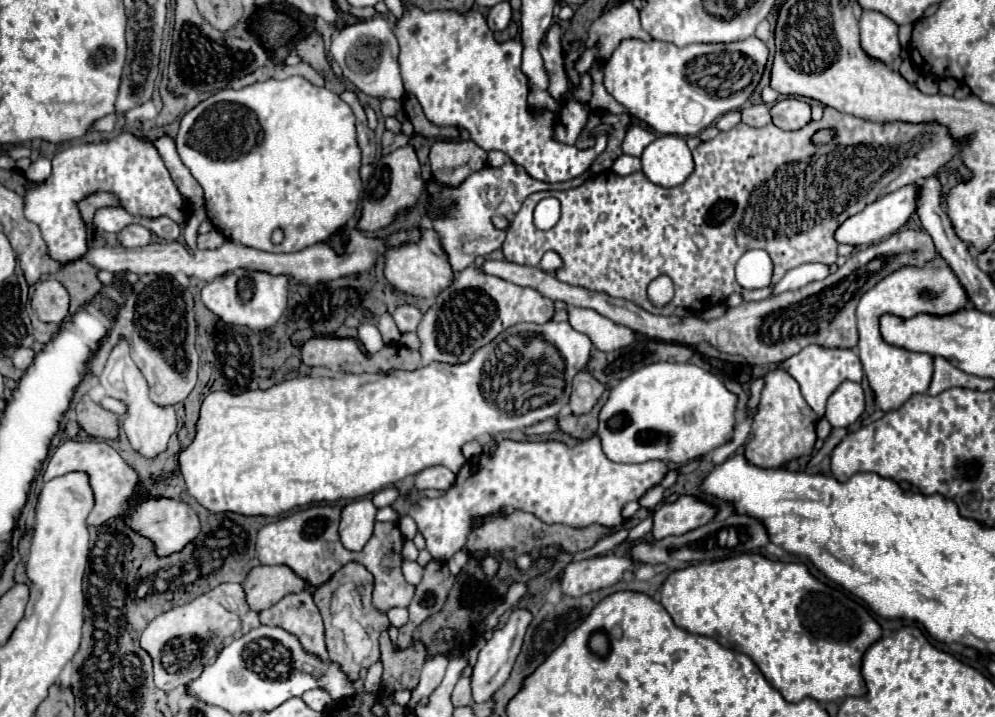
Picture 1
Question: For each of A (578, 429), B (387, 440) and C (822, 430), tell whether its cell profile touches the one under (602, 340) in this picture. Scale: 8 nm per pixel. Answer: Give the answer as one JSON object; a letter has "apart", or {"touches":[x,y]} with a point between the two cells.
{"A":"apart","B":{"touches":[581,333]},"C":"apart"}

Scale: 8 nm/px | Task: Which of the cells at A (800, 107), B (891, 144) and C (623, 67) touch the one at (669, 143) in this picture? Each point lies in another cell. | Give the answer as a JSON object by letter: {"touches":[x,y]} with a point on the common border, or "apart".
{"A":"apart","B":{"touches":[675,185]},"C":{"touches":[671,134]}}

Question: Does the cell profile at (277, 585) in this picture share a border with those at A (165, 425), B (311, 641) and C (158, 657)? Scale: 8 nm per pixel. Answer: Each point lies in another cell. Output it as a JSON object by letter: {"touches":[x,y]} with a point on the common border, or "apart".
{"A":"apart","B":{"touches":[283,597]},"C":{"touches":[246,600]}}

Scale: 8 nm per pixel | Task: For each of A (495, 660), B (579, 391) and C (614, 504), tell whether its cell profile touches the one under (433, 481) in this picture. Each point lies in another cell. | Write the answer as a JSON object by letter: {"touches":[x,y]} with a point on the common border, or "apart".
{"A":"apart","B":"apart","C":{"touches":[452,484]}}

